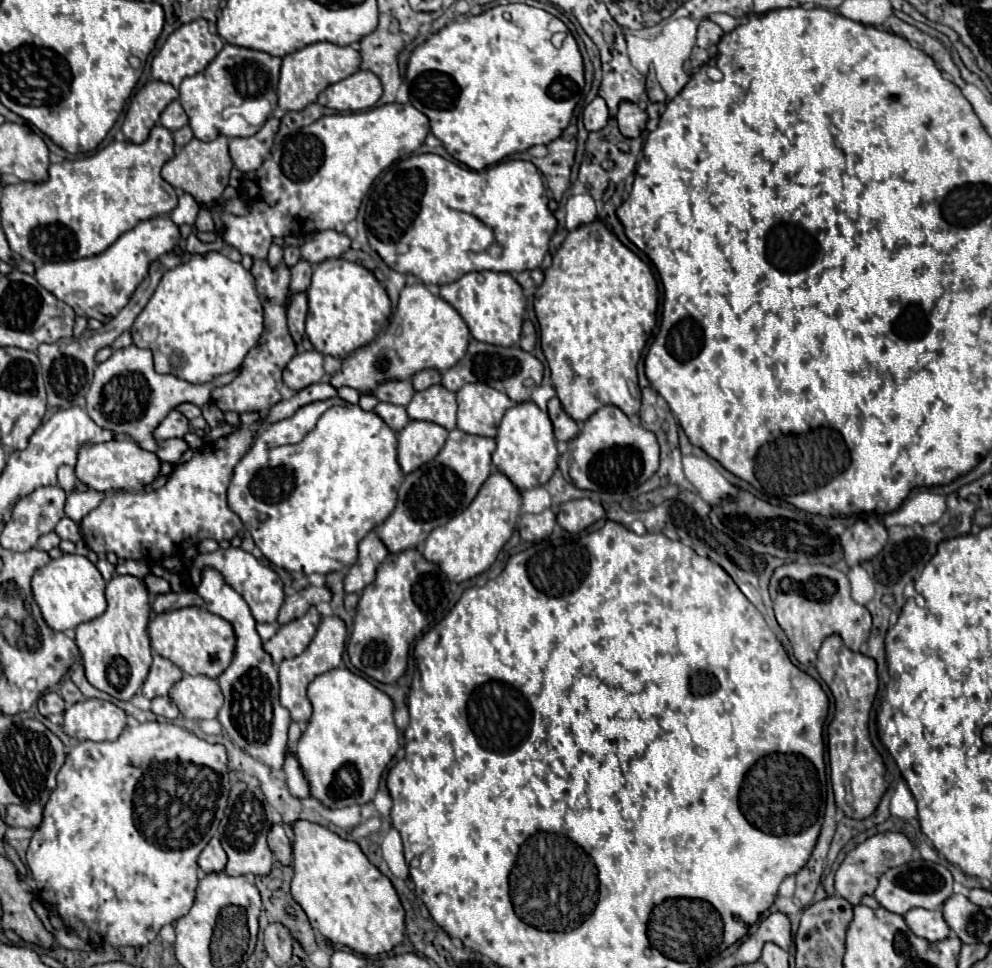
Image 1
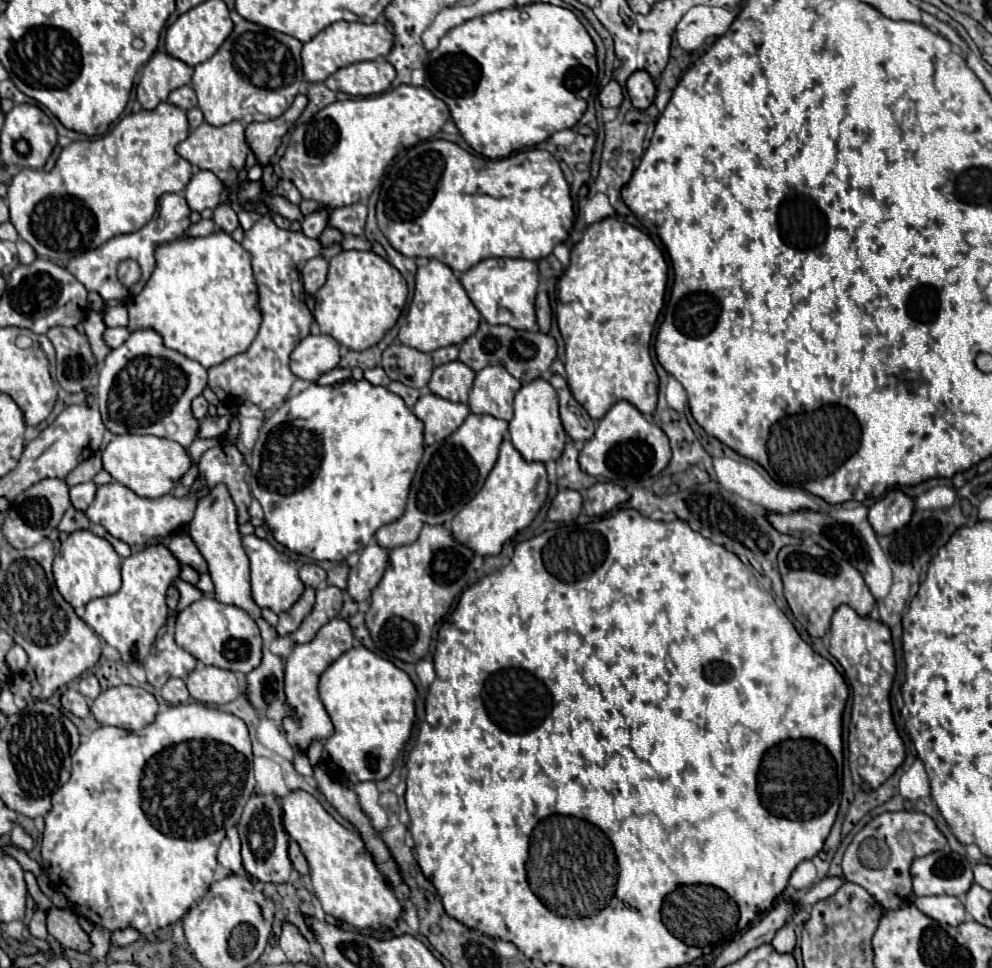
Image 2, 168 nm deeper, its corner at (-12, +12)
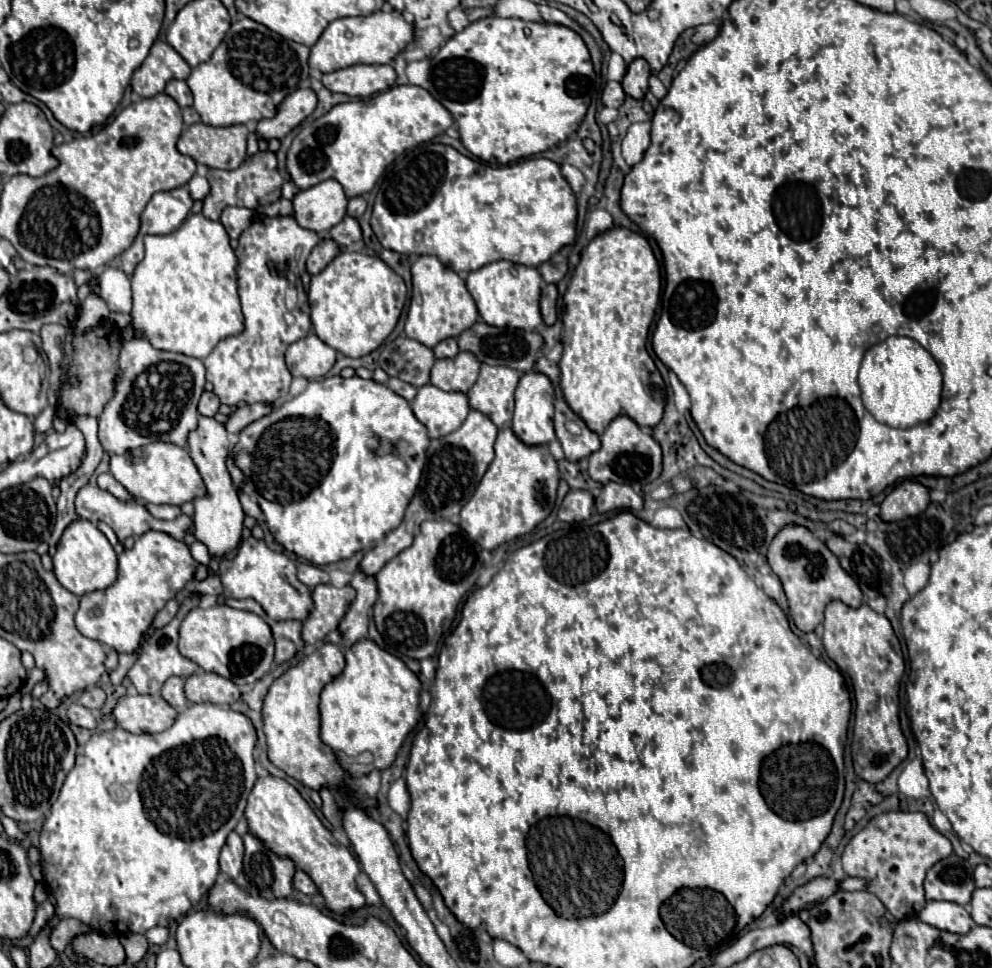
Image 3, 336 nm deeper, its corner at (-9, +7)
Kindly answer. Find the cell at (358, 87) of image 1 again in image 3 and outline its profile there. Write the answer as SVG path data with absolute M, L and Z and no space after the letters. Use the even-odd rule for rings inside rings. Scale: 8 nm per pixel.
M351 65L323 75L323 85L329 91L351 97L369 97L395 85L395 71L391 65Z

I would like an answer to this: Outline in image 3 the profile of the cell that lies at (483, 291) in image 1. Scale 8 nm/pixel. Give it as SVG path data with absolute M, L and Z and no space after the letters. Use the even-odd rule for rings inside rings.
M495 261L477 271L471 271L467 277L467 289L477 303L479 315L485 323L495 327L515 327L525 331L535 331L543 325L539 311L541 297L541 273L535 267L515 265L509 261Z

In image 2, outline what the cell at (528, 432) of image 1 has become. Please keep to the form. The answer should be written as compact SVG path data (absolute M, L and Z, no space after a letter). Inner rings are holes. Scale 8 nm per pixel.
M538 378L530 384L524 384L518 390L518 394L514 396L514 418L510 422L508 436L510 436L510 442L514 444L514 448L528 462L546 464L546 462L558 460L562 456L564 444L566 444L566 434L564 434L564 426L558 416L558 394L550 386L550 382L546 382L544 378Z

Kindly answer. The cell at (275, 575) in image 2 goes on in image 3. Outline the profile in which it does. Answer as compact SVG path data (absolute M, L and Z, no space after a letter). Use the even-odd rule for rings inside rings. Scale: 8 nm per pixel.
M255 537L245 539L231 559L223 557L219 563L219 573L221 573L221 583L225 587L223 595L227 599L229 597L255 599L265 609L265 613L275 621L285 621L285 619L305 621L313 609L311 591L297 579L295 563L287 555L271 551L265 545L265 541L259 541ZM283 575L287 575L287 579L283 579Z

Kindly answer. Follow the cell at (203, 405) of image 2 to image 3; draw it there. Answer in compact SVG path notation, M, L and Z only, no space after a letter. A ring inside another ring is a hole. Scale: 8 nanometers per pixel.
M205 391L203 397L201 397L201 401L199 401L199 413L201 413L201 415L207 415L207 417L213 417L213 415L219 411L219 405L221 405L221 403L219 403L217 395Z

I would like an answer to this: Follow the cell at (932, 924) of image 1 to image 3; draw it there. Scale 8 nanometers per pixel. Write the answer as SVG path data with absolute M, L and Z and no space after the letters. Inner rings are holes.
M929 901L919 913L919 919L931 927L965 935L973 927L973 919L965 907L951 901Z

